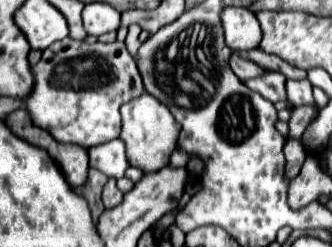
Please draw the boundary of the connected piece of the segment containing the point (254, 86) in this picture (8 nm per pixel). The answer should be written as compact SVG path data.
M266 70L264 74L246 80L246 86L254 92L260 92L264 98L278 102L278 100L286 100L286 90L284 90L284 82L286 76L274 70Z

